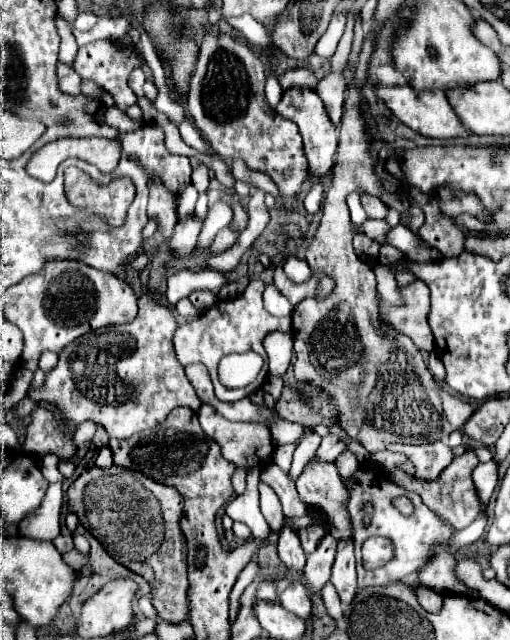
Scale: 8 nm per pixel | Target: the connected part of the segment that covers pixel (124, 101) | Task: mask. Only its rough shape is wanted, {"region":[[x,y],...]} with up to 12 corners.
{"region":[[99,40],[77,50],[75,72],[127,110],[127,86],[141,66],[135,48]]}

